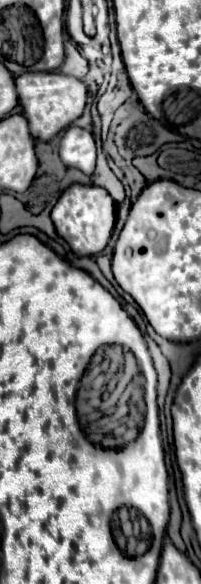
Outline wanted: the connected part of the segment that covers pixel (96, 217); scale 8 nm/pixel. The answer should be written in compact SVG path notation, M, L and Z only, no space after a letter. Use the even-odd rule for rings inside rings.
M71 185L57 199L51 219L55 223L57 233L69 243L69 247L77 255L97 255L105 249L113 225L115 225L115 201L113 197L99 185Z

